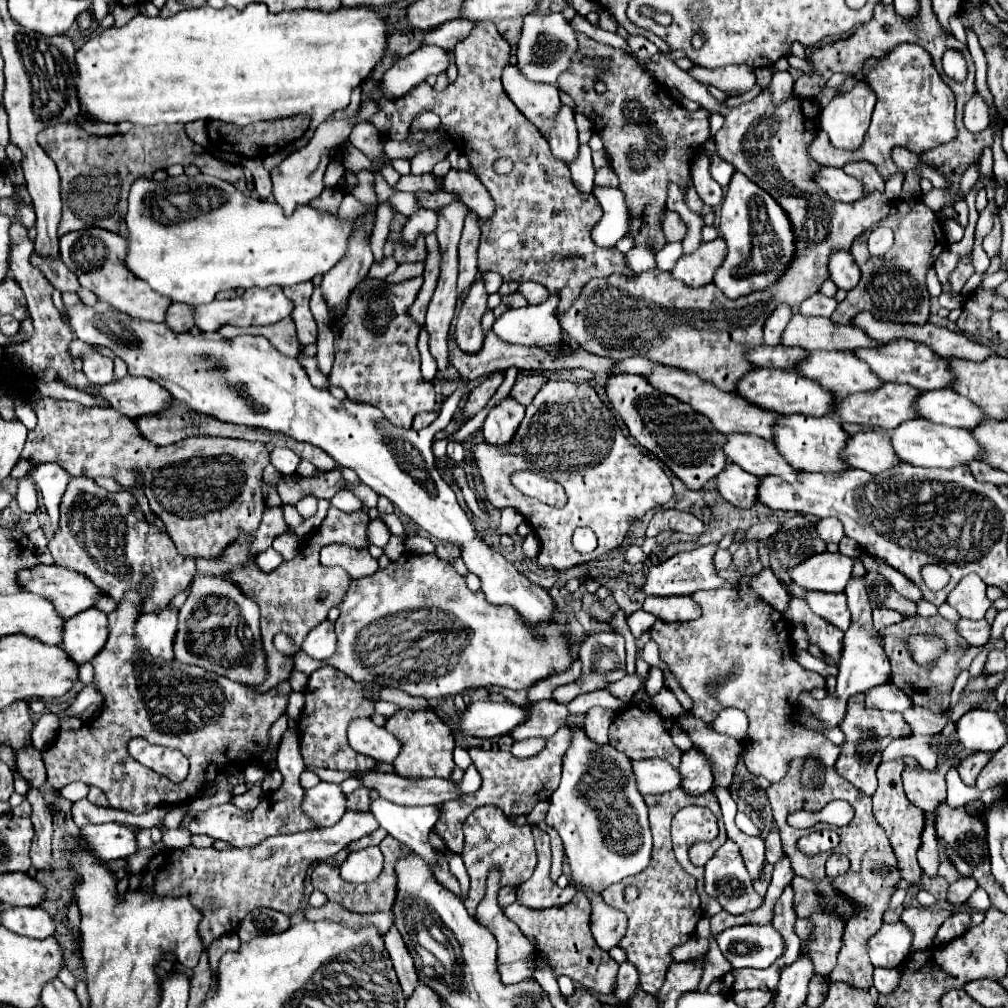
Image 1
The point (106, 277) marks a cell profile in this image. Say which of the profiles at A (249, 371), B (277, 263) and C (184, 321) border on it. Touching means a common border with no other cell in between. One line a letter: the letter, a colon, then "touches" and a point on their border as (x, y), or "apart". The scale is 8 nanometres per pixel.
A: touches (129, 316)
B: touches (140, 277)
C: touches (165, 312)

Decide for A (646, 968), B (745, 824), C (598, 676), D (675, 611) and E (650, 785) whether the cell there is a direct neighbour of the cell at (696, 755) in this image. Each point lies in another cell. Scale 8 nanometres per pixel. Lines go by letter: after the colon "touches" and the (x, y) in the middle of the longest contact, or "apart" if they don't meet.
A: touches (692, 793)
B: apart
C: apart
D: apart
E: touches (681, 776)

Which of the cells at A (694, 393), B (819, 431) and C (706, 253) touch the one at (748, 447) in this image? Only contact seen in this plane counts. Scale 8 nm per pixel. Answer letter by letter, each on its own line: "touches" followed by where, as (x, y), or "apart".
A: touches (749, 433)
B: touches (781, 456)
C: apart

